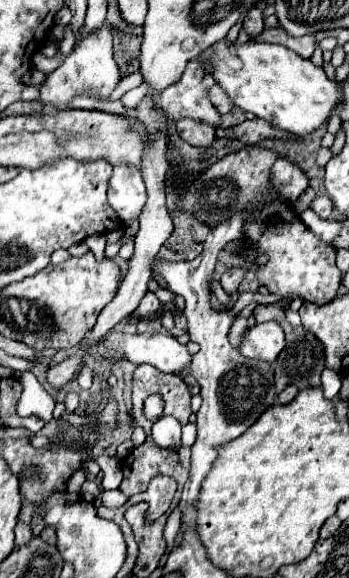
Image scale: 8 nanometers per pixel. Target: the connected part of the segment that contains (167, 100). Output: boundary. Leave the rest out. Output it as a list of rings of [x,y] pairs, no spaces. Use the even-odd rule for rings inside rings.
[[[193,60],[187,64],[181,80],[157,94],[155,100],[159,110],[165,112],[169,120],[193,118],[219,126],[221,116],[209,102],[209,88],[213,84],[213,76],[203,72],[203,64],[199,60]]]

